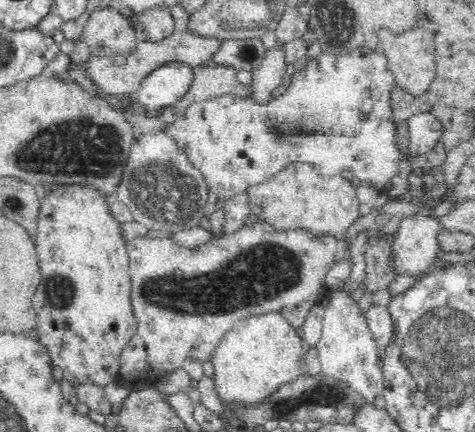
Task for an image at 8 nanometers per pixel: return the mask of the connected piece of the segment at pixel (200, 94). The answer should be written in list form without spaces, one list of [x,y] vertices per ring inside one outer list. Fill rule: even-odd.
[[[213,61],[198,67],[192,73],[192,82],[183,99],[185,104],[223,93],[237,92],[238,96],[251,96],[254,92],[253,85],[248,86],[238,79],[236,68],[224,63]]]

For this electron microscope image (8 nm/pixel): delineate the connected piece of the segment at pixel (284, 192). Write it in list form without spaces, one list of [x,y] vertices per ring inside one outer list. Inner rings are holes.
[[[294,166],[277,172],[263,184],[250,187],[251,212],[258,220],[284,231],[286,229],[302,229],[314,237],[334,237],[340,239],[350,224],[360,215],[356,201],[355,185],[340,176],[334,178],[318,178],[316,174],[310,178],[304,170],[294,170]]]

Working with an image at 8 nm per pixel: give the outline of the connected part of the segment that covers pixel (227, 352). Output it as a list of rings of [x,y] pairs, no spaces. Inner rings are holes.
[[[278,310],[252,314],[231,323],[213,352],[211,362],[220,398],[238,398],[238,401],[262,401],[280,385],[301,377],[302,339],[298,329]]]

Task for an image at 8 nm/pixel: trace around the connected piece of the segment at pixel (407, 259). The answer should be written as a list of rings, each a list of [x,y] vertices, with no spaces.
[[[410,214],[400,221],[398,230],[393,233],[397,270],[400,274],[424,276],[433,269],[437,258],[436,254],[443,248],[436,243],[438,233],[442,229],[441,221],[432,214],[428,216],[426,214]]]

